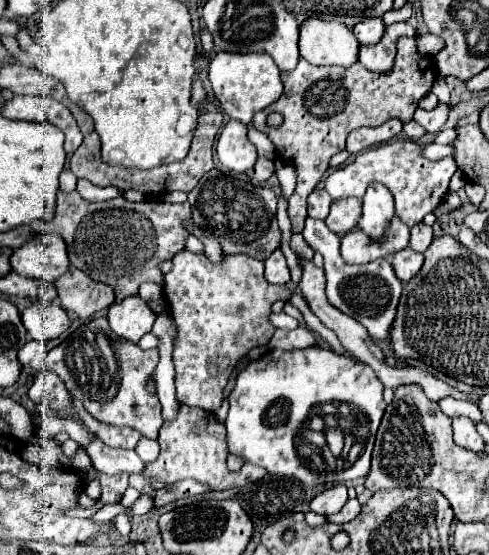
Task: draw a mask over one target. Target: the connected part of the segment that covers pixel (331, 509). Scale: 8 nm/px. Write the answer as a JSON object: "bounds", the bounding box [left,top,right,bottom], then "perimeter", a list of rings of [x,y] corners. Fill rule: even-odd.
{"bounds":[311,486,347,516],"perimeter":[[[333,486],[321,494],[317,494],[311,500],[311,510],[323,516],[335,514],[343,508],[343,504],[347,502],[347,488],[345,486]]]}

